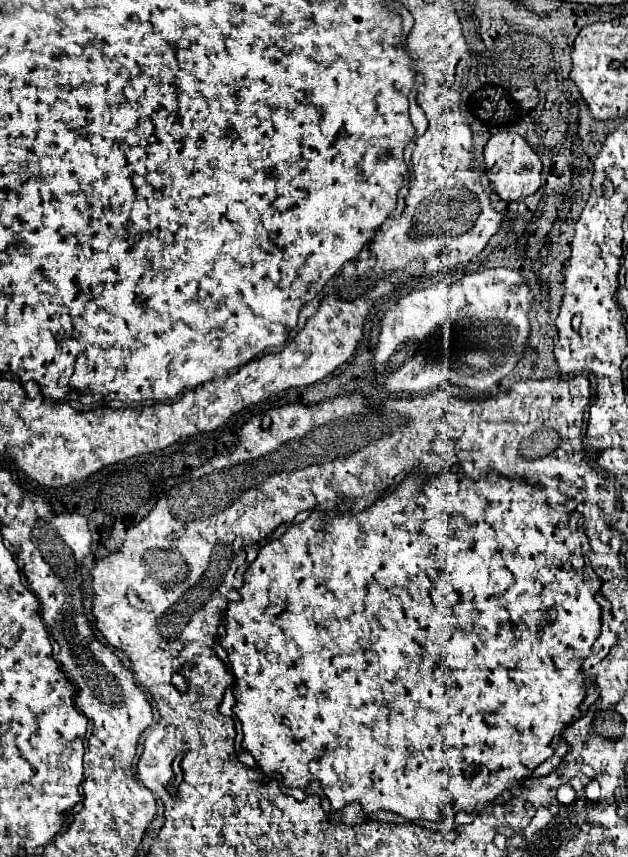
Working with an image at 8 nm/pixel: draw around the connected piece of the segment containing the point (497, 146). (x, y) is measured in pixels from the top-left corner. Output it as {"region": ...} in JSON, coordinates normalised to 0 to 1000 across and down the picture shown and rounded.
{"region":[[[809,153],[790,155],[771,169],[768,181],[771,181],[771,190],[774,190],[774,207],[777,207],[787,225],[793,225],[796,232],[822,235],[828,230],[841,230],[857,223],[863,190],[834,160],[828,160],[822,155],[809,155]]]}

